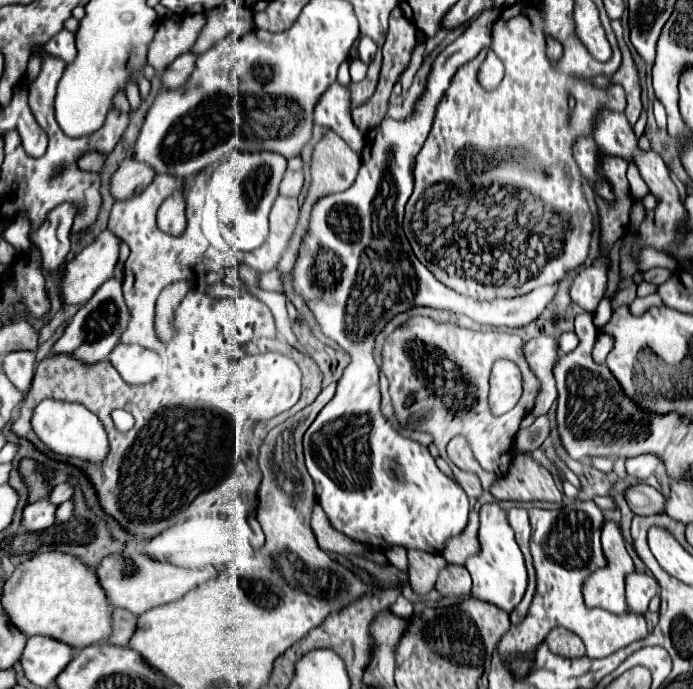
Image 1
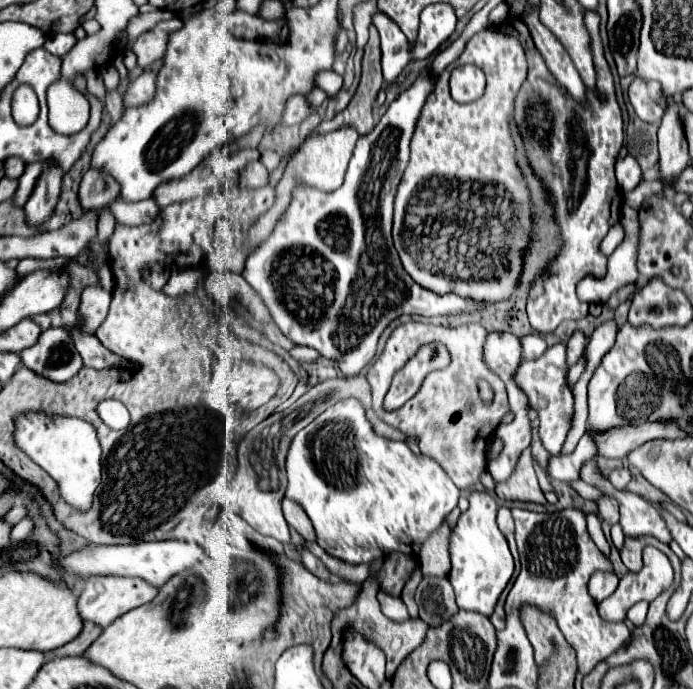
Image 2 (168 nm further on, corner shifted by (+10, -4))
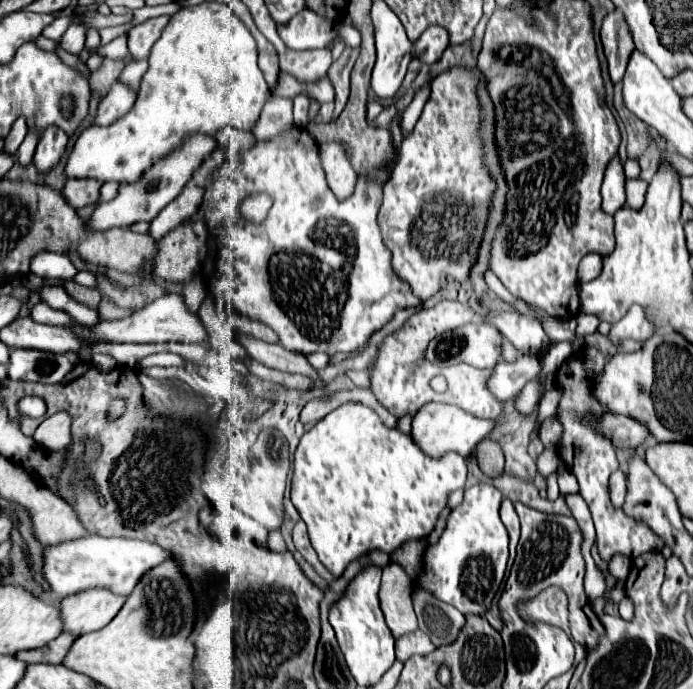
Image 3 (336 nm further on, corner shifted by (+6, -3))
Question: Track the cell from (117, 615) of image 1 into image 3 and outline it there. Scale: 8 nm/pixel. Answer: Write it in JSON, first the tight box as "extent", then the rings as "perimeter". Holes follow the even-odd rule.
{"extent":[16,633,72,665],"perimeter":[[[62,633],[56,639],[52,639],[46,647],[42,649],[34,649],[34,651],[20,651],[16,655],[16,659],[26,661],[26,663],[50,663],[50,665],[58,665],[62,663],[62,659],[66,657],[70,645],[72,645],[72,635],[70,633]]]}

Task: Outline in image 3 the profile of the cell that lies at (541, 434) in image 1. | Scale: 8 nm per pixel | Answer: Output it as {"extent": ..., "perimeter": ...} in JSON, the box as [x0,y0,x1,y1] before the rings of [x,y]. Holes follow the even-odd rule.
{"extent":[476,439,504,477],"perimeter":[[[484,439],[478,443],[476,447],[476,459],[478,459],[478,467],[484,475],[488,477],[500,477],[504,473],[504,453],[498,447],[498,443]]]}

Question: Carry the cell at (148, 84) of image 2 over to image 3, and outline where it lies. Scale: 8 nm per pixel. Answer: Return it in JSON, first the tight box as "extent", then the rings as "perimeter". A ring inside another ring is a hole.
{"extent":[94,83,136,125],"perimeter":[[[114,83],[110,87],[108,95],[98,105],[94,125],[110,125],[110,123],[118,121],[120,117],[124,117],[132,109],[134,97],[136,97],[136,91],[128,89],[122,83]]]}

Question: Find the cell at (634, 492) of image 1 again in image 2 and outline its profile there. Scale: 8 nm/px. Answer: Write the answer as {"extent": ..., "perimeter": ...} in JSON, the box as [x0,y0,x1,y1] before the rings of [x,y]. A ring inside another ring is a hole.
{"extent":[572,480,604,500],"perimeter":[[[582,480],[572,482],[572,488],[574,488],[580,496],[584,496],[584,498],[588,498],[588,500],[600,500],[600,498],[604,498],[604,492],[600,492],[596,486],[586,484],[586,482],[582,482]]]}

